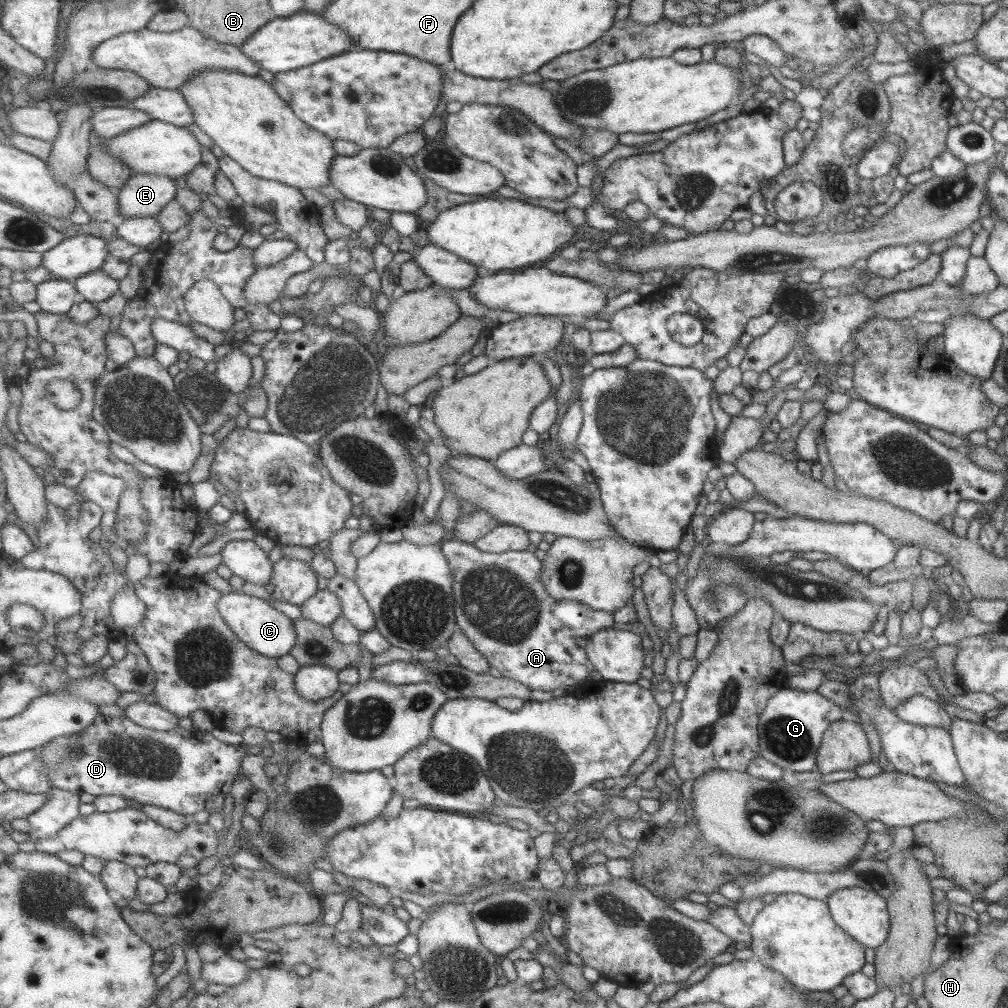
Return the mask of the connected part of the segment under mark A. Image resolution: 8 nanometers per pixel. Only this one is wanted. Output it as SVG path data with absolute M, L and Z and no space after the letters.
M448 537L442 542L443 552L446 553L447 560L450 561L451 572L454 573L454 597L455 610L458 617L459 626L464 633L471 639L476 648L487 658L492 668L498 669L503 677L509 677L526 684L531 690L557 690L557 688L567 688L567 686L575 686L579 682L583 682L587 676L594 671L594 665L590 663L586 657L586 644L590 640L590 636L603 629L609 629L613 624L612 613L603 612L589 608L587 605L577 600L555 600L553 596L547 592L546 585L542 581L543 563L533 552L524 551L507 551L504 553L483 552L483 549L477 548L474 544L467 544L462 540Z

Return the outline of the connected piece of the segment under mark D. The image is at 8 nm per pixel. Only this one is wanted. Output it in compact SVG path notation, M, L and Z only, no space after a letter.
M99 715L84 730L63 735L45 743L37 749L46 767L50 768L50 781L55 788L75 794L123 795L142 805L157 805L182 815L197 814L201 810L223 816L225 798L241 776L243 759L249 754L245 745L227 744L219 740L212 731L202 731L195 726L183 729L177 725L171 730L147 728L129 717Z

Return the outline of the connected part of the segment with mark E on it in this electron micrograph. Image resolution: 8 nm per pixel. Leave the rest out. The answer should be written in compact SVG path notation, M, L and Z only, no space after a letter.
M135 174L119 193L123 220L158 216L175 200L178 190L173 176Z

